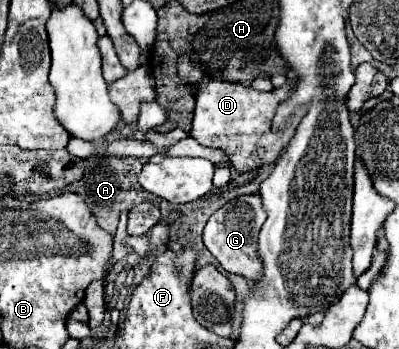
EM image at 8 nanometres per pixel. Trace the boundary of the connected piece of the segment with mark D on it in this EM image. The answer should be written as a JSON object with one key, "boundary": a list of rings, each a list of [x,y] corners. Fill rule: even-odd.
{"boundary":[[[188,57],[178,59],[178,73],[184,83],[194,83],[196,87],[196,109],[194,109],[194,127],[190,135],[204,147],[216,147],[230,155],[230,163],[238,173],[248,173],[264,165],[272,165],[280,151],[292,137],[292,127],[286,127],[278,133],[272,131],[272,117],[278,103],[288,95],[288,89],[278,87],[270,93],[256,91],[230,81],[210,79],[202,75],[200,69],[192,67]],[[180,65],[186,65],[180,69]]]}

